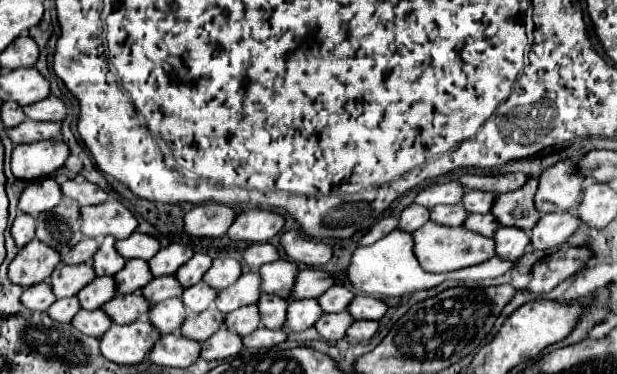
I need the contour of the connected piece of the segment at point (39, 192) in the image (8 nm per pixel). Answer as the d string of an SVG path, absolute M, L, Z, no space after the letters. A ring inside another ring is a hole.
M52 176L38 178L38 180L32 180L24 188L20 202L18 202L18 210L22 210L24 214L38 216L40 212L54 208L60 202L60 198L62 198L60 186L56 184L56 180Z

